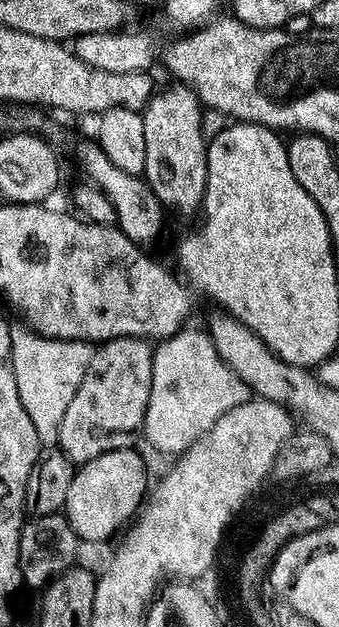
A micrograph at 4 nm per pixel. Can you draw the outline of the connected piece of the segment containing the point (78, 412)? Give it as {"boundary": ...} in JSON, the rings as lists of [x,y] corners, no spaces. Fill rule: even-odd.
{"boundary":[[[117,337],[111,341],[101,342],[91,352],[90,362],[84,371],[84,379],[80,379],[80,387],[76,395],[72,395],[72,403],[68,403],[68,411],[64,411],[64,419],[60,419],[57,448],[62,450],[75,466],[96,459],[96,455],[104,455],[108,451],[129,449],[135,444],[138,432],[146,421],[146,412],[150,409],[150,396],[154,393],[154,349],[144,337]]]}

